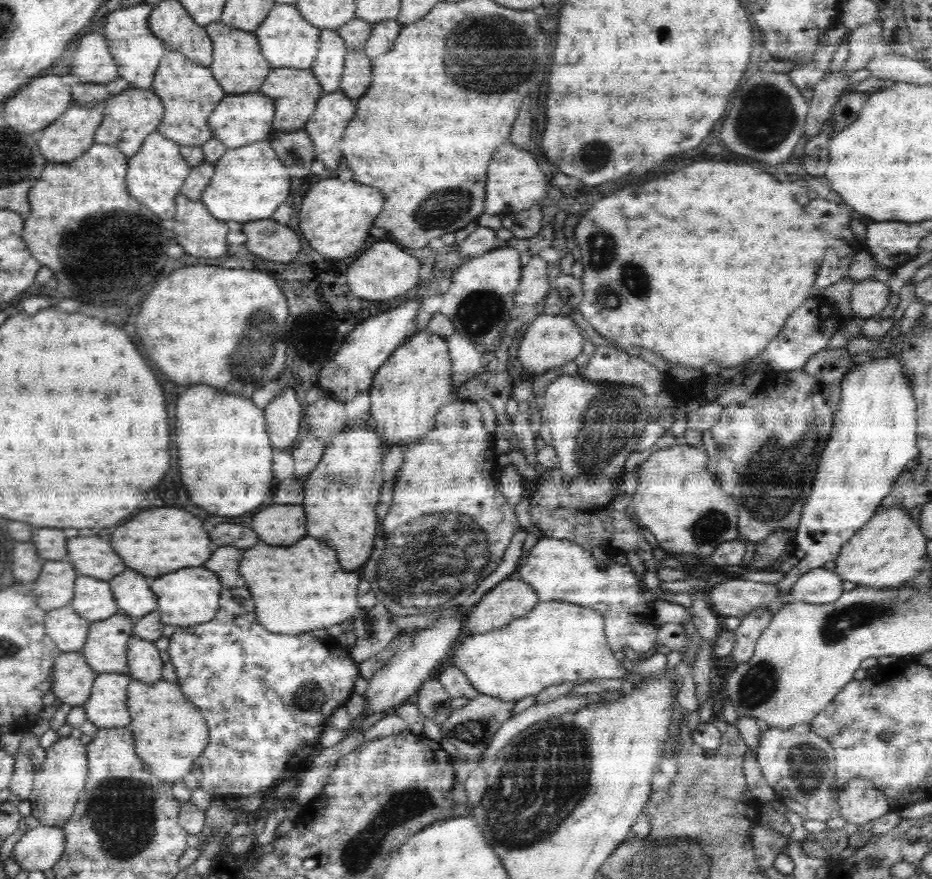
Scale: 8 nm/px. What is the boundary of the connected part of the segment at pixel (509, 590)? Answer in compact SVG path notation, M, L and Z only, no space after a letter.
M523 579L502 580L469 610L465 633L475 636L498 631L527 616L538 601L536 591Z

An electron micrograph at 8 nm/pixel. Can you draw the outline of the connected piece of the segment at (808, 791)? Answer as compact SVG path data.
M806 724L792 726L790 730L762 728L758 742L757 760L768 786L781 804L796 812L803 820L827 822L839 815L839 790L836 788L835 753L833 746L818 736Z

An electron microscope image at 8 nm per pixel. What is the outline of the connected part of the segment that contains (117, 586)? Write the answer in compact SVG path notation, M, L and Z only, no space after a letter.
M124 570L120 576L109 580L109 585L121 613L137 619L157 610L156 593L148 588L142 574Z

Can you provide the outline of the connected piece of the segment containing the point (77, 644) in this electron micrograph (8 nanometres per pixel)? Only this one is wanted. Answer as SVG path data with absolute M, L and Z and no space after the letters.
M71 603L47 611L44 620L45 632L61 652L81 651L91 624L78 615Z

